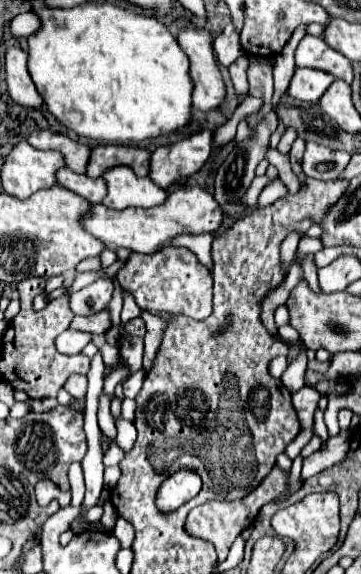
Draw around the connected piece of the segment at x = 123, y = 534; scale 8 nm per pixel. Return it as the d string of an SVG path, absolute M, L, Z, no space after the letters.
M122 517L116 521L114 533L116 533L116 537L120 539L122 547L130 547L130 545L132 545L132 541L134 541L134 527L132 527L128 521L124 521Z

